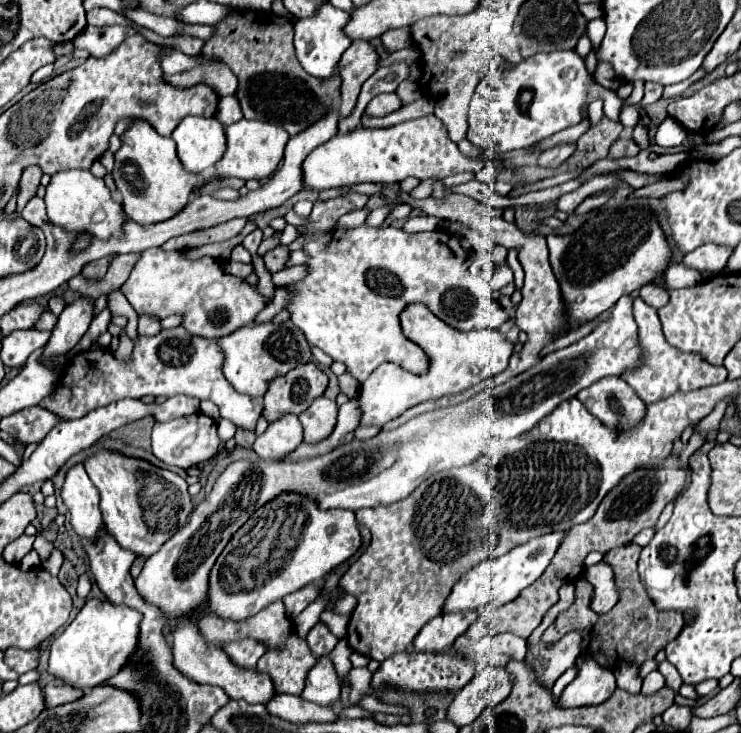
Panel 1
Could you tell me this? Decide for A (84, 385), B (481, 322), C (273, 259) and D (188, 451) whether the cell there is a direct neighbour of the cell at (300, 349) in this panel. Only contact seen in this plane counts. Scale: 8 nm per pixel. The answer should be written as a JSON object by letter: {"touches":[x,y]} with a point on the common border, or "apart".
{"A":{"touches":[228,379]},"B":{"touches":[302,332]},"C":"apart","D":"apart"}

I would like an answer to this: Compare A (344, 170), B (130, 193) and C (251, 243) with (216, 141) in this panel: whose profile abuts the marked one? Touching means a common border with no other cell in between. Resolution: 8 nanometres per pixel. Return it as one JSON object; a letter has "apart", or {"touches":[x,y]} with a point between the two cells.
{"A":"apart","B":{"touches":[181,161]},"C":"apart"}

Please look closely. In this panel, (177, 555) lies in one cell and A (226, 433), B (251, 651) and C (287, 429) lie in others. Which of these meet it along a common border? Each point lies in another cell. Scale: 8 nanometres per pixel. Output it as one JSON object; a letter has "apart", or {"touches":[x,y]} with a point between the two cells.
{"A":"apart","B":{"touches":[234,661]},"C":{"touches":[269,459]}}

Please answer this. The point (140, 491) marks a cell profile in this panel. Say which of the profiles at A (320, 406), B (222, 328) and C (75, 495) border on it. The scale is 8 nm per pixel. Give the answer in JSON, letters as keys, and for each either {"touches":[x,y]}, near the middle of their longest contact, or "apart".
{"A":"apart","B":"apart","C":{"touches":[97,491]}}

